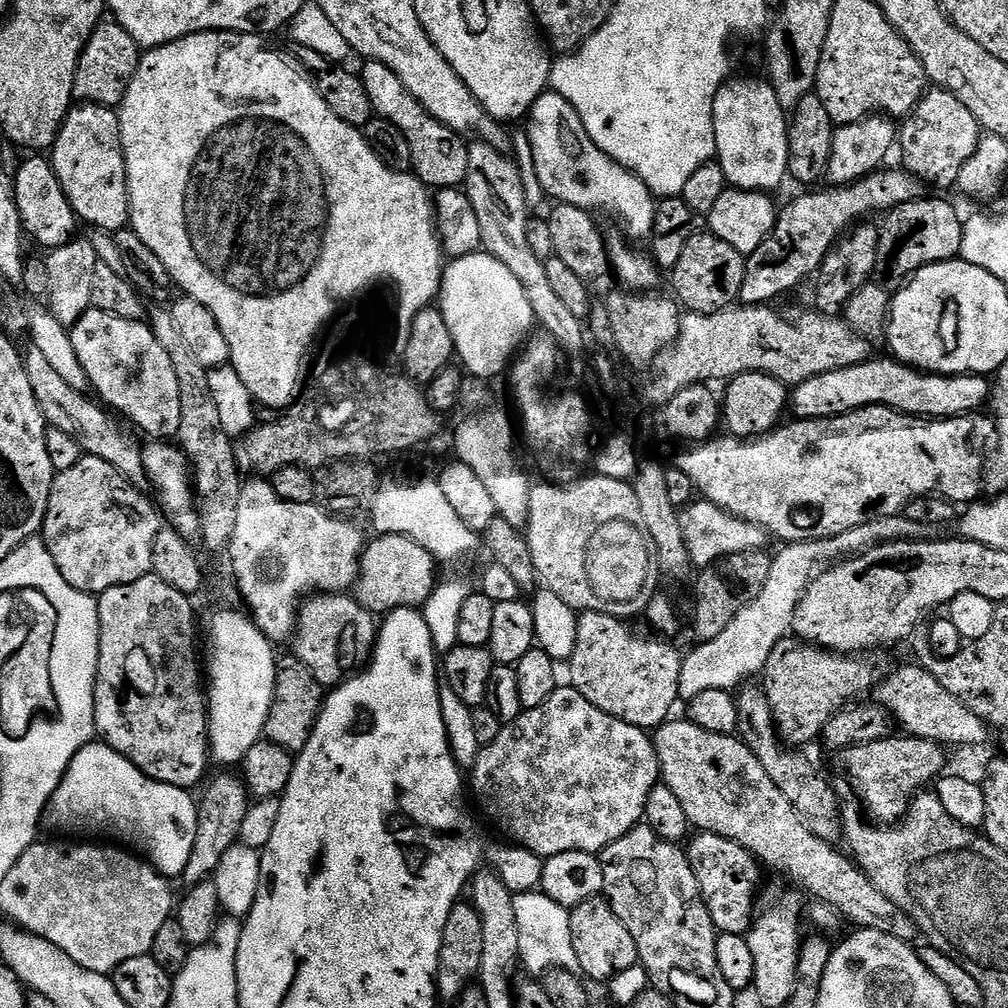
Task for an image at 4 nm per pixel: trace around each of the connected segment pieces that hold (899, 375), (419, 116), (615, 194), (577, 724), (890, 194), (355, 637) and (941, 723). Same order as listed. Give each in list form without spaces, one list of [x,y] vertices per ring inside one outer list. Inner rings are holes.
[[[873,358],[868,361],[867,364],[859,364],[858,366],[850,366],[849,368],[843,368],[842,370],[834,370],[830,374],[822,374],[818,378],[810,378],[806,382],[795,385],[794,391],[790,396],[790,408],[791,411],[796,411],[797,417],[806,420],[817,420],[823,416],[840,416],[843,412],[852,412],[856,408],[868,408],[872,404],[883,404],[886,408],[894,408],[897,412],[907,412],[910,416],[918,416],[921,418],[951,418],[954,416],[967,416],[975,413],[977,410],[989,403],[990,400],[990,384],[985,377],[982,376],[933,376],[931,374],[925,374],[909,365],[897,362],[895,359],[887,358],[888,360],[879,360],[879,358]]]
[[[369,60],[363,66],[365,68],[359,69],[358,74],[366,86],[366,94],[370,94],[373,113],[381,120],[394,122],[394,126],[406,134],[406,142],[410,142],[412,172],[429,189],[459,189],[468,178],[468,144],[465,137],[430,115],[418,98],[402,86],[402,78],[398,78],[390,66],[377,60]]]
[[[545,90],[534,102],[531,112],[528,113],[526,117],[527,124],[526,135],[532,144],[534,170],[536,171],[538,182],[544,188],[545,197],[552,199],[553,196],[553,201],[586,208],[593,214],[605,212],[606,215],[613,216],[628,231],[629,237],[627,236],[627,239],[629,241],[647,241],[651,237],[657,206],[657,201],[654,199],[652,191],[634,173],[610,159],[588,137],[586,126],[582,126],[582,118],[578,118],[578,110],[574,110],[574,106],[570,106],[566,102],[566,98],[562,98],[554,91]]]
[[[560,686],[557,687],[554,694],[550,694],[550,698],[546,698],[546,702],[542,706],[522,711],[516,721],[503,725],[500,730],[501,732],[489,744],[487,741],[481,747],[480,753],[477,754],[475,760],[471,761],[470,792],[471,795],[472,792],[476,795],[476,800],[484,807],[485,814],[512,839],[509,841],[513,845],[522,847],[527,852],[532,852],[541,858],[557,856],[563,852],[599,854],[604,851],[606,846],[618,842],[618,838],[622,838],[631,828],[637,827],[644,820],[644,811],[650,794],[656,789],[657,784],[661,783],[660,763],[656,747],[652,744],[652,736],[645,729],[615,720],[610,714],[598,710],[598,706],[594,706],[586,698],[582,698],[582,694],[577,688]]]
[[[903,167],[887,168],[871,172],[852,184],[805,191],[808,192],[805,196],[790,201],[785,208],[783,205],[776,217],[772,235],[762,242],[762,246],[758,246],[758,250],[754,250],[752,256],[747,257],[739,303],[744,306],[771,305],[776,302],[772,300],[794,291],[807,276],[808,279],[815,277],[832,251],[832,245],[857,222],[871,217],[868,216],[871,212],[887,214],[906,202],[925,199],[926,185],[923,180]]]
[[[316,594],[305,599],[298,609],[295,659],[308,668],[325,690],[344,683],[349,674],[367,665],[376,647],[378,620],[348,594]]]
[[[909,662],[905,668],[883,677],[874,689],[874,700],[877,705],[888,711],[897,725],[900,724],[909,736],[917,736],[923,740],[932,740],[935,744],[955,746],[982,746],[989,743],[990,729],[972,708],[962,706],[954,694],[943,689],[938,678],[926,669]],[[876,696],[876,697],[875,697]],[[952,744],[952,745],[951,745]]]

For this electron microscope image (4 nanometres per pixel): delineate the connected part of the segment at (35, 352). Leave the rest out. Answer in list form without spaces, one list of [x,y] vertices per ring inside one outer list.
[[[34,347],[27,349],[24,356],[26,374],[30,374],[30,386],[34,389],[34,398],[38,398],[38,406],[47,418],[49,425],[74,438],[78,442],[81,453],[102,458],[102,462],[110,462],[118,474],[125,476],[131,484],[140,486],[145,483],[144,454],[141,445],[135,444],[114,421],[113,417],[95,399],[87,400],[85,393],[79,388],[70,386],[46,362],[46,354]]]

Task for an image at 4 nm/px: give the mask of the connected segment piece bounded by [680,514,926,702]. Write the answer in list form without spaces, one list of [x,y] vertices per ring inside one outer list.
[[[901,514],[854,526],[854,530],[846,530],[846,534],[838,534],[834,538],[785,543],[781,547],[784,549],[772,556],[770,575],[766,578],[766,586],[762,586],[762,594],[758,594],[754,602],[738,610],[734,622],[730,622],[730,626],[726,626],[726,630],[722,630],[718,638],[697,643],[697,648],[681,659],[680,700],[689,702],[704,690],[736,690],[745,682],[751,681],[748,680],[751,676],[759,677],[774,646],[778,646],[778,642],[785,640],[792,632],[792,616],[798,602],[806,594],[808,585],[820,573],[827,572],[833,564],[845,558],[867,552],[877,544],[890,544],[893,540],[915,542],[921,539],[925,532],[925,525]]]

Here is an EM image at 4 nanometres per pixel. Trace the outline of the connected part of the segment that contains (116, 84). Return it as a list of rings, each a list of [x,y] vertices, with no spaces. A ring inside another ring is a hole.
[[[105,18],[94,30],[80,55],[78,70],[74,74],[74,97],[85,104],[101,104],[115,109],[124,100],[126,90],[140,65],[142,49],[115,19]]]

